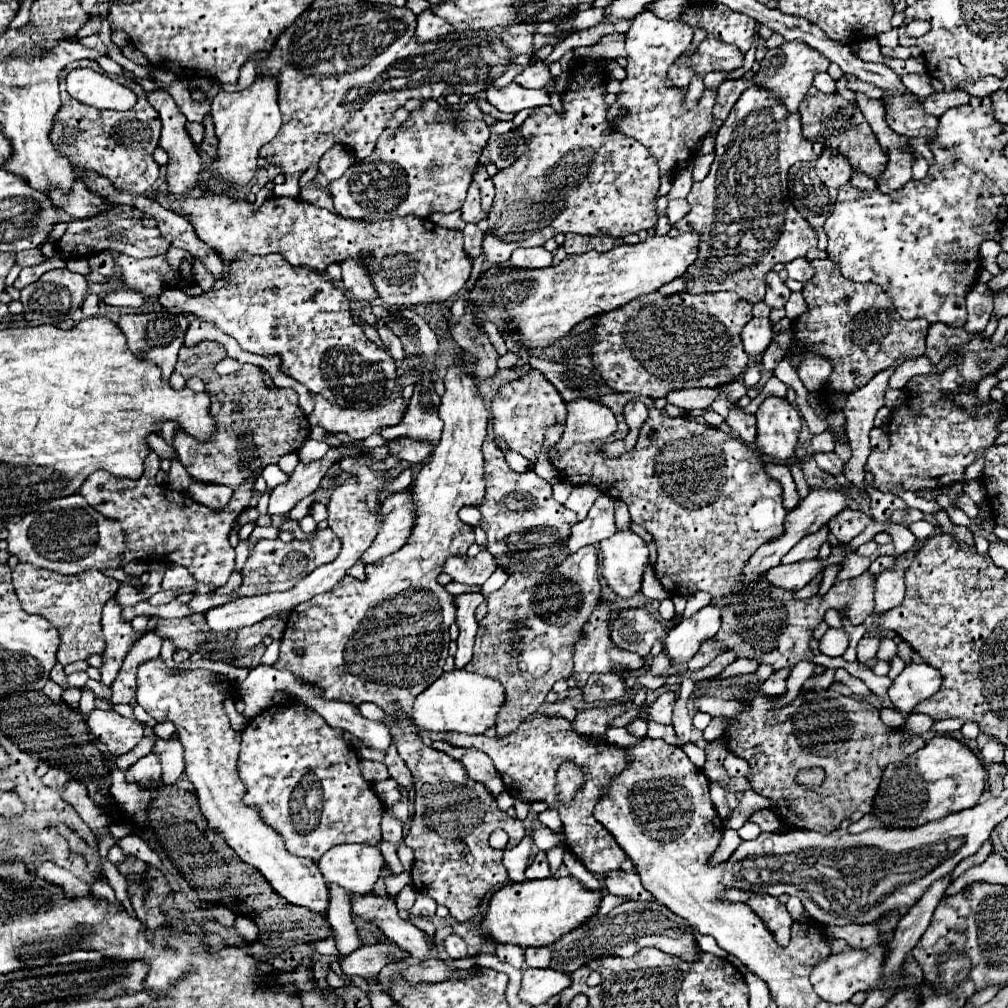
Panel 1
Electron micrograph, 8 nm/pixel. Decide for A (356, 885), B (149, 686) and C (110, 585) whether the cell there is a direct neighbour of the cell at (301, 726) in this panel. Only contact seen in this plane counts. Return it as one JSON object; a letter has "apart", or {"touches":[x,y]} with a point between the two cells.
{"A":{"touches":[346,843]},"B":{"touches":[259,812]},"C":"apart"}

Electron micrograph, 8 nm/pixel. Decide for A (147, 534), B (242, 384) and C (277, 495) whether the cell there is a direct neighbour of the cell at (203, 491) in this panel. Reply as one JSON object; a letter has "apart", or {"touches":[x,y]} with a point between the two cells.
{"A":{"touches":[207,506]},"B":{"touches":[213,483]},"C":"apart"}

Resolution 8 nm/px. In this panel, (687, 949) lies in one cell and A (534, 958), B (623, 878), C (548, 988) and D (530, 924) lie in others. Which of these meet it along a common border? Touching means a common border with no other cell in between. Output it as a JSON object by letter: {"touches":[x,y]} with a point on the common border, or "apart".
{"A":{"touches":[550,956]},"B":{"touches":[641,900]},"C":{"touches":[559,970]},"D":{"touches":[571,930]}}

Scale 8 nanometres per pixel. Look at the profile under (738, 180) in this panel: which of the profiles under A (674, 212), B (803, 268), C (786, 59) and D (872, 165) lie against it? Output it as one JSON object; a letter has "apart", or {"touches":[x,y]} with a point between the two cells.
{"A":{"touches":[685,214]},"B":{"touches":[795,258]},"C":{"touches":[777,98]},"D":{"touches":[801,130]}}

